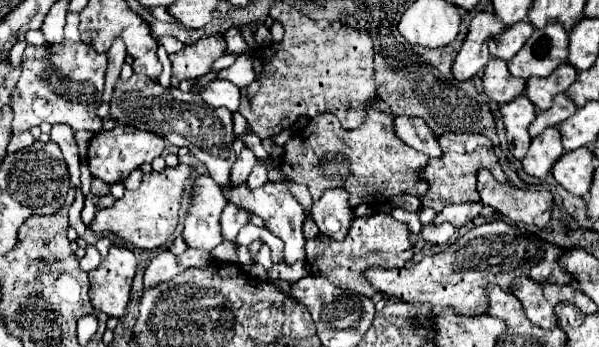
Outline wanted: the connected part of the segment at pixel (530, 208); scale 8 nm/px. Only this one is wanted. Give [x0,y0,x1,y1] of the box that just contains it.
[478,170,552,228]

